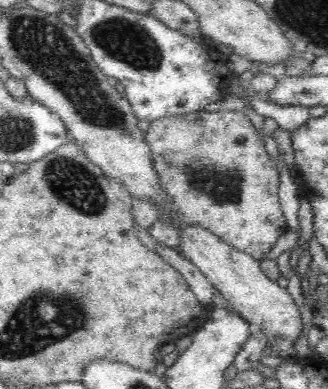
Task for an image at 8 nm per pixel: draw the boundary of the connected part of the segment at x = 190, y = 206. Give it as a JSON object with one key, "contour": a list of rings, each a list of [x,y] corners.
{"contour":[[[201,108],[197,112],[173,114],[150,121],[144,142],[148,145],[148,156],[162,195],[159,199],[154,195],[135,194],[130,210],[134,222],[143,226],[163,221],[177,227],[201,227],[233,248],[261,261],[263,254],[289,229],[277,193],[279,167],[269,156],[264,137],[263,130],[259,132],[240,111],[209,112]]]}

